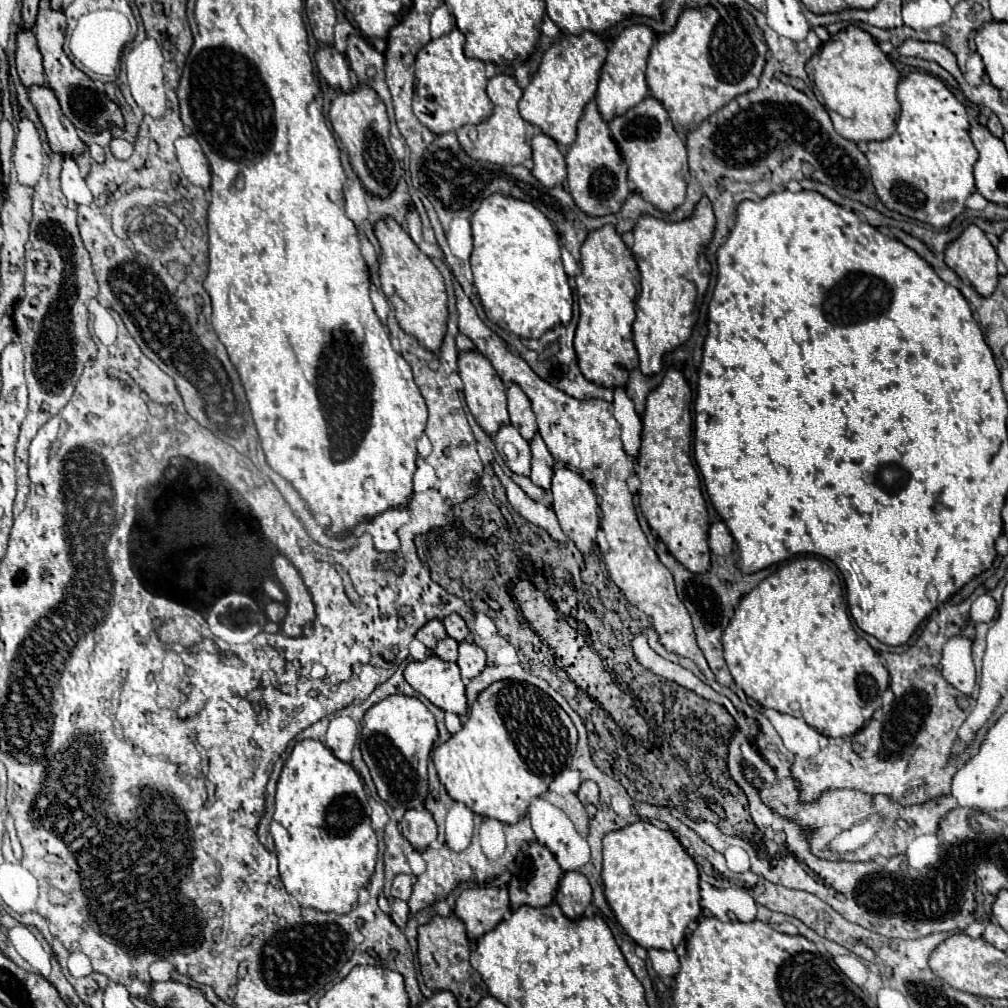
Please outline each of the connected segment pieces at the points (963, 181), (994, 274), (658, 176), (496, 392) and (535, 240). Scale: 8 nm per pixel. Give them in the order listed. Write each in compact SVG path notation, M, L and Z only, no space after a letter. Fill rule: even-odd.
M912 72L898 84L898 102L902 106L896 132L888 140L868 144L868 162L872 182L880 202L902 216L920 220L934 228L946 228L966 208L966 198L976 190L972 168L978 160L978 152L970 140L970 122L966 108L944 86L944 82L928 72Z
M968 226L962 232L962 236L946 248L944 254L946 254L946 258L944 258L946 266L952 268L962 280L966 280L980 296L990 296L996 290L996 284L998 284L998 270L996 270L998 254L996 254L994 246L988 242L986 234L978 226Z
M648 96L626 114L614 118L610 122L610 132L628 166L628 180L634 184L636 192L660 212L670 214L680 206L686 196L686 144L672 128L664 106Z
M472 350L472 352L462 352L458 356L458 374L464 382L464 396L466 396L466 404L472 412L472 416L476 418L478 426L488 434L494 436L504 424L510 424L508 418L508 410L506 410L506 386L500 380L500 376L496 374L496 370L492 368L490 360L486 356L482 356L480 352Z
M492 194L482 200L480 208L470 218L470 224L474 238L474 250L470 256L474 286L478 290L488 320L520 338L536 338L536 340L544 332L560 324L566 326L572 318L572 290L568 286L568 276L560 260L558 232L554 230L550 220L530 202L522 202L502 194Z

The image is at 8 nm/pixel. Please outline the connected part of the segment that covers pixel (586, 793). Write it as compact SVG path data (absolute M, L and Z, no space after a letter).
M592 780L582 782L580 790L578 790L578 798L582 804L598 804L598 786Z

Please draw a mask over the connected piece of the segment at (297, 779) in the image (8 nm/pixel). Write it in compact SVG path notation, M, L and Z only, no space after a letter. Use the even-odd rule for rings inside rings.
M318 740L294 746L282 768L272 818L280 880L302 908L348 914L358 892L370 882L378 858L378 840L370 826L370 804L350 764L338 760Z

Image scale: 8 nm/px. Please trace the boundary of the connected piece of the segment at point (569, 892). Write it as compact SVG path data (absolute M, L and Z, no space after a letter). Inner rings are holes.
M566 872L556 890L556 904L562 908L562 912L572 920L582 918L590 902L592 890L586 876L580 872Z

